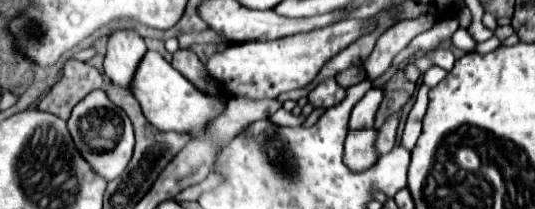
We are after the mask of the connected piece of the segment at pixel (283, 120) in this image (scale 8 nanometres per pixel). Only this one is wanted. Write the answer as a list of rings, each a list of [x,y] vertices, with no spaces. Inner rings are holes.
[[[279,108],[279,110],[271,116],[271,120],[273,120],[275,124],[279,124],[279,126],[301,126],[301,124],[305,122],[305,116],[295,116],[293,112],[287,112],[285,108]]]

